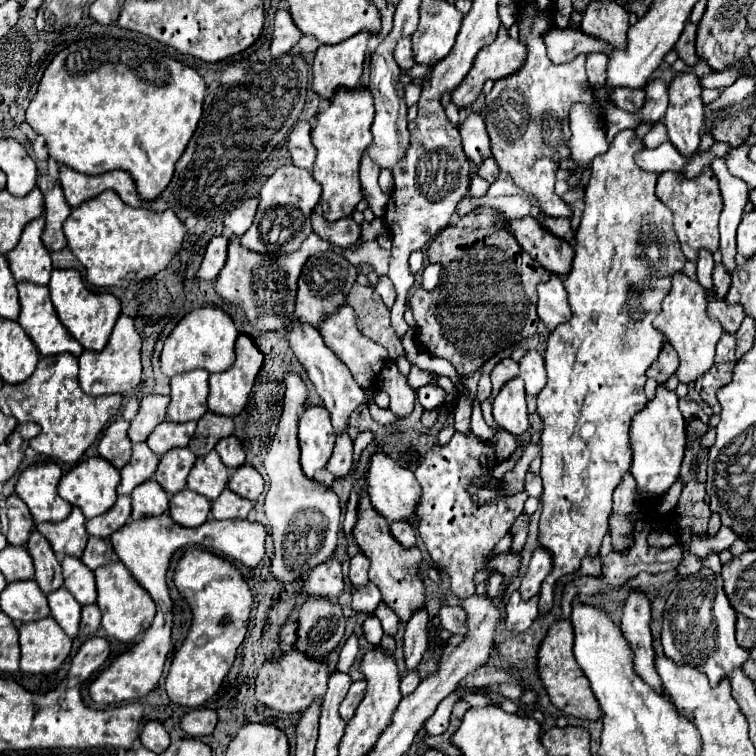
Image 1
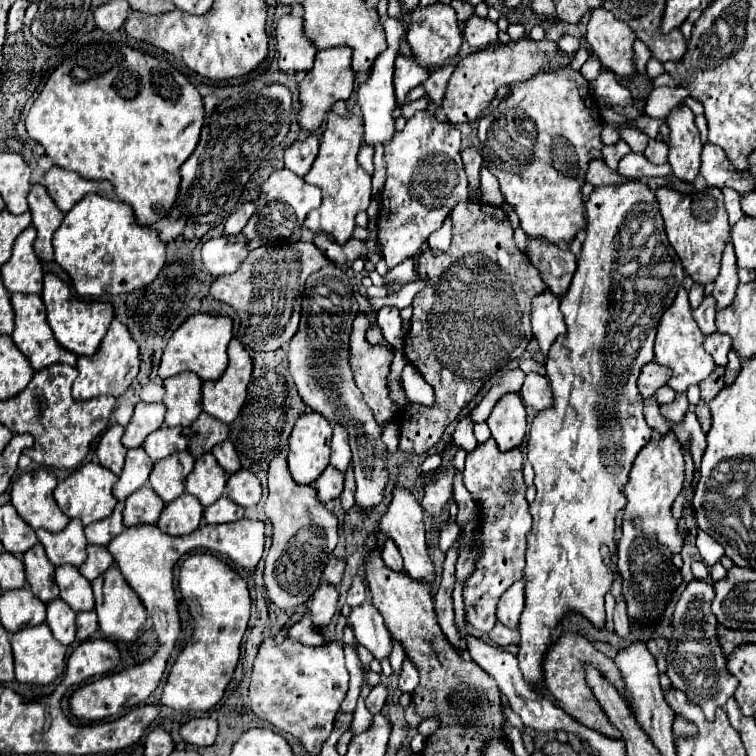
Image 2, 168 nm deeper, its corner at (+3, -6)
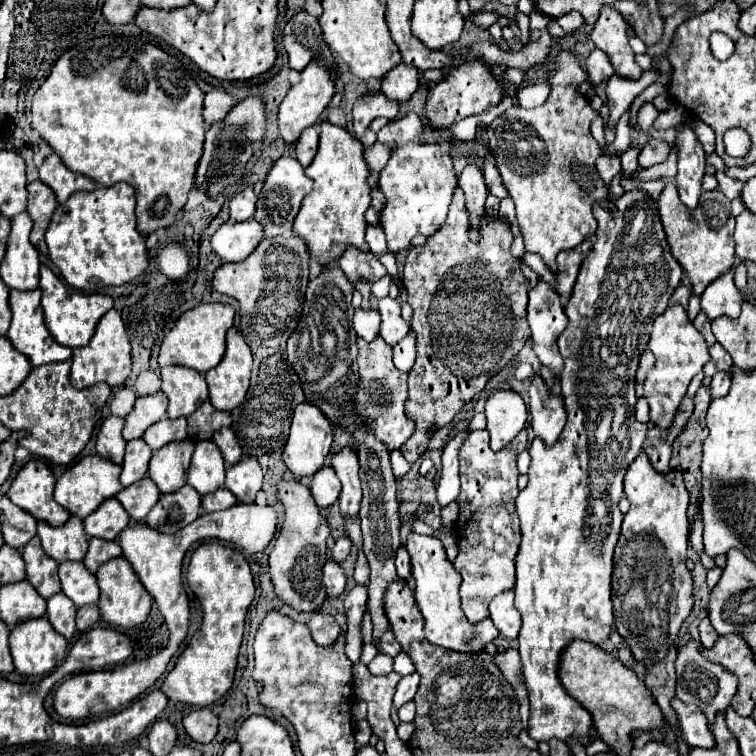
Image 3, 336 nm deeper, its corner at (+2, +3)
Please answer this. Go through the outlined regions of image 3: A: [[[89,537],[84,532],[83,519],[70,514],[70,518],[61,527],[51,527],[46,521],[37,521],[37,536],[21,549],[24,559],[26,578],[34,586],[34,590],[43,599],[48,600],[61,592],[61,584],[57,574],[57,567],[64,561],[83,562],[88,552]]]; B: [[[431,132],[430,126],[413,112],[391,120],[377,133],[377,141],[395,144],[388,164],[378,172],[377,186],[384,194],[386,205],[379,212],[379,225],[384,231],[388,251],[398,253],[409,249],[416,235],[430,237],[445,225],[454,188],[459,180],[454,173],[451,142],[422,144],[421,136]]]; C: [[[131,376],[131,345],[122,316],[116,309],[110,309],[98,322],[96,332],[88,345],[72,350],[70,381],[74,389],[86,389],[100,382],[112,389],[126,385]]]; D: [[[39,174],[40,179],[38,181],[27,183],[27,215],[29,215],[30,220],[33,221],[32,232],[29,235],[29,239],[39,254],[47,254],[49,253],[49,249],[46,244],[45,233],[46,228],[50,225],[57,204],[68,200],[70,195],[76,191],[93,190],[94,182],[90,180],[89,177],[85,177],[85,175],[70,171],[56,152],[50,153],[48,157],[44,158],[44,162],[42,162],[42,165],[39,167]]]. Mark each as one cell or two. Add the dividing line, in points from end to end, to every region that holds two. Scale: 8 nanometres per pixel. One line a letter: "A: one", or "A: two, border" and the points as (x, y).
A: two, border (37, 535), (41, 548), (59, 563)
B: one
C: one
D: two, border (39, 180), (55, 195), (57, 203)

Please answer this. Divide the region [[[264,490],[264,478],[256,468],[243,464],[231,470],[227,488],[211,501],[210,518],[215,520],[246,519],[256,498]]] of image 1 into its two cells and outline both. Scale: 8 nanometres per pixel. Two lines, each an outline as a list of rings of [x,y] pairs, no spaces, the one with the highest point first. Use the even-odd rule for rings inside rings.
[[[245,463],[243,466],[231,470],[227,487],[241,498],[256,502],[256,498],[263,494],[264,478],[260,476],[260,472],[256,468]]]
[[[227,487],[221,492],[221,496],[211,501],[210,518],[215,520],[246,519],[252,508],[251,500],[241,498]]]

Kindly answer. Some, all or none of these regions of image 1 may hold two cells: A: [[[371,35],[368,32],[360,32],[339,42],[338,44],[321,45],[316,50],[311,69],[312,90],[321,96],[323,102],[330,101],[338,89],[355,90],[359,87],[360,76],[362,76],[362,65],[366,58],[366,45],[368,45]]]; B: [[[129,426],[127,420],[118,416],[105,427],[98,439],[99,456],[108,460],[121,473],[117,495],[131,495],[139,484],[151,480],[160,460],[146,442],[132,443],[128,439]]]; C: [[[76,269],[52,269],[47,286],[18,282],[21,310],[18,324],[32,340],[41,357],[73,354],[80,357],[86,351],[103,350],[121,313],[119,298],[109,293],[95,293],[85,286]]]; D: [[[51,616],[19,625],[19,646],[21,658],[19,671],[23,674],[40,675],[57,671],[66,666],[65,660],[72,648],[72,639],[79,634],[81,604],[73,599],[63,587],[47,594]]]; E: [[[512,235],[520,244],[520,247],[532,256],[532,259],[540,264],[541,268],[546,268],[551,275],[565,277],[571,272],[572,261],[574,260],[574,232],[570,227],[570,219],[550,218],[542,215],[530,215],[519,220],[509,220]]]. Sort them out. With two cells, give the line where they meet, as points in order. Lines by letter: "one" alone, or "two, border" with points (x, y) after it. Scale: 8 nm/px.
A: one
B: two, border (133, 443), (131, 455), (120, 470)
C: two, border (48, 285), (49, 300), (59, 321), (84, 348)
D: two, border (51, 616), (60, 628), (71, 639)
E: two, border (536, 215), (549, 231), (571, 242)

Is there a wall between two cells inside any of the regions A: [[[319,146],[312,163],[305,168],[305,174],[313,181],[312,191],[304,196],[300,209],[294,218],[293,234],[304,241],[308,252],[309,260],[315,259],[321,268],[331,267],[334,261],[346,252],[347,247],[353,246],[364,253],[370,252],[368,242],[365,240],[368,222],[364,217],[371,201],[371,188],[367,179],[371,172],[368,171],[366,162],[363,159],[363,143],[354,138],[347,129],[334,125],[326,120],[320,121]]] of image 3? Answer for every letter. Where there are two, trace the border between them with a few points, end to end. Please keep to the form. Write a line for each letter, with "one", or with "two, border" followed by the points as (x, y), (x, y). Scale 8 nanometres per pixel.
A: one

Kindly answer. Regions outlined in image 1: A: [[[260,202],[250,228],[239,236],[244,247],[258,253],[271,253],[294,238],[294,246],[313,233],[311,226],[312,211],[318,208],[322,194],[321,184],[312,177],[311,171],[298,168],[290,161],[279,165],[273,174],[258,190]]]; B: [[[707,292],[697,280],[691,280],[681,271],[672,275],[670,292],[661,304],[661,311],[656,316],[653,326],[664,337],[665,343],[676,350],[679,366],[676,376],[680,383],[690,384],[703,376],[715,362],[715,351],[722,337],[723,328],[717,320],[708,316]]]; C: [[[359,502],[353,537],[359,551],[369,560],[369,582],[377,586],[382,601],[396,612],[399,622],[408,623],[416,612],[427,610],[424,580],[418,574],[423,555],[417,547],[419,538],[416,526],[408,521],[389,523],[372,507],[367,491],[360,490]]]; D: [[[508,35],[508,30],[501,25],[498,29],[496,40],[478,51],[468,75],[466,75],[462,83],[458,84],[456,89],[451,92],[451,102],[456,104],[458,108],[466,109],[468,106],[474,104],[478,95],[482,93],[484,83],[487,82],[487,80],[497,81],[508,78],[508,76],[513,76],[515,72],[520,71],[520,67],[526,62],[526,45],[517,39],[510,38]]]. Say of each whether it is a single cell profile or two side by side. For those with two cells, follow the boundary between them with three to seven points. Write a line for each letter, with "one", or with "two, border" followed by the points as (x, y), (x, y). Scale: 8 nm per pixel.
A: one
B: one
C: two, border (390, 523), (389, 532), (403, 547), (416, 547)
D: one

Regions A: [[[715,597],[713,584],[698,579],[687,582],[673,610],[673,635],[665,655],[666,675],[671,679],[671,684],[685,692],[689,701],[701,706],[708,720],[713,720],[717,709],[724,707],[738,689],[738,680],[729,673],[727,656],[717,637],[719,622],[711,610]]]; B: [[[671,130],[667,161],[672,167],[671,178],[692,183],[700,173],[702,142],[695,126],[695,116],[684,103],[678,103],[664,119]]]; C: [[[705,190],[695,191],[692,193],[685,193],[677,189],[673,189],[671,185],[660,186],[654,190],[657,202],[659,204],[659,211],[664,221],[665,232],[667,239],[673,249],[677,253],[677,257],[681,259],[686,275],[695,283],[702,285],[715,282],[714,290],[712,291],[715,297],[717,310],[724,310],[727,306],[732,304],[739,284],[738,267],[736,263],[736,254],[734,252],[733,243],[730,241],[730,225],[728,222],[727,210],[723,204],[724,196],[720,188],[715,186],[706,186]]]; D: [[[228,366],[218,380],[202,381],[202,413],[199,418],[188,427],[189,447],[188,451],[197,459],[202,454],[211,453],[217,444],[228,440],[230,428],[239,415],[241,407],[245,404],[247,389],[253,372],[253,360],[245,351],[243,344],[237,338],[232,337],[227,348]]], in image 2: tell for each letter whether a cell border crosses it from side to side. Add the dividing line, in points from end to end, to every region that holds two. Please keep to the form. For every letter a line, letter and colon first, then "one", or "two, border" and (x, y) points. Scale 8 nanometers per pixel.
A: one
B: one
C: two, border (730, 241), (722, 249), (719, 270), (714, 280)
D: two, border (202, 413), (206, 412), (228, 424)

